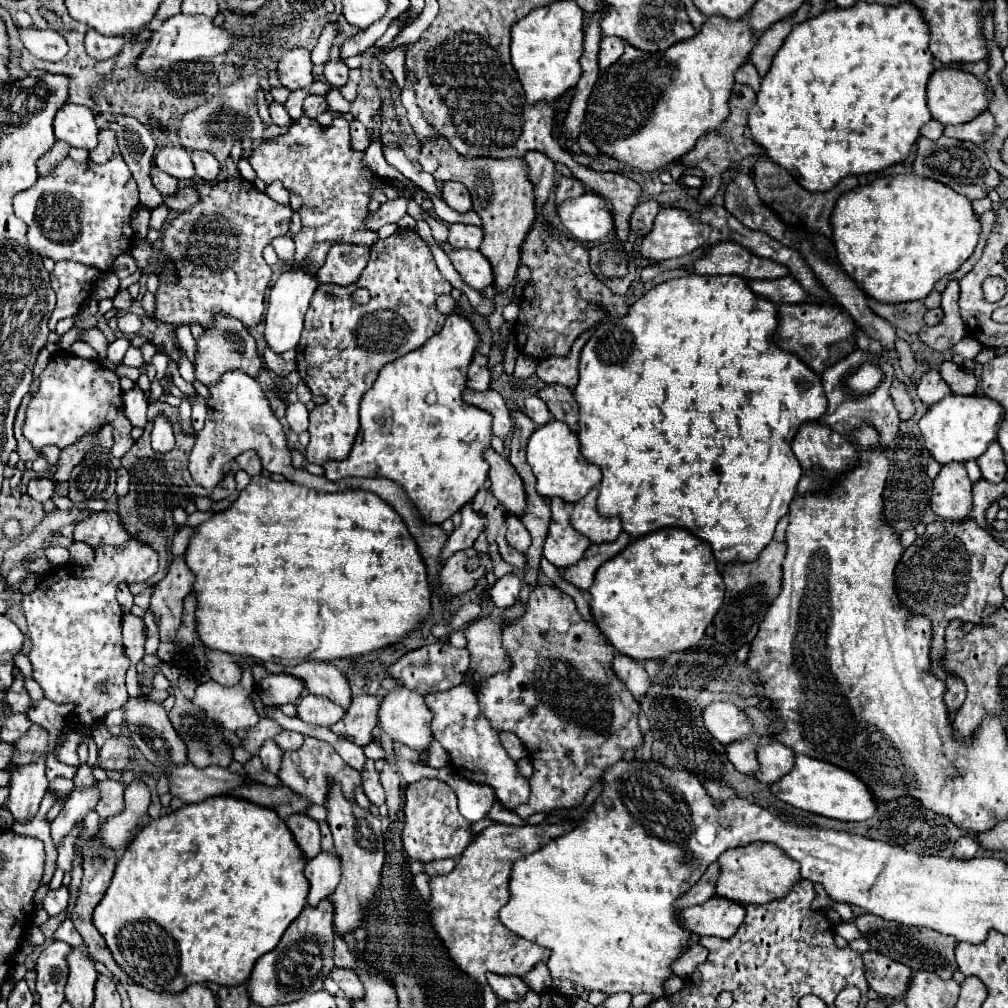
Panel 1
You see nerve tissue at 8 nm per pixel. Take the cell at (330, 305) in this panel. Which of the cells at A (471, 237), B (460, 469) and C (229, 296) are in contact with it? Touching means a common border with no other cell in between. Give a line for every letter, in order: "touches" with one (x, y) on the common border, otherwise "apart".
A: apart
B: touches (373, 385)
C: apart

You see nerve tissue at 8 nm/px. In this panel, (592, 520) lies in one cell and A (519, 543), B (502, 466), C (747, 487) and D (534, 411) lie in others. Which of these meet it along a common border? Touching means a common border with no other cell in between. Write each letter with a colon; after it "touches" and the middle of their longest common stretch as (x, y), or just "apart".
A: apart
B: apart
C: touches (606, 516)
D: apart

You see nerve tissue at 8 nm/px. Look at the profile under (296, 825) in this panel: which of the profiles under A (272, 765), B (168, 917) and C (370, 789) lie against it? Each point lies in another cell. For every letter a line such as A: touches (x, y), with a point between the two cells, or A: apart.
A: apart
B: touches (295, 840)
C: apart

